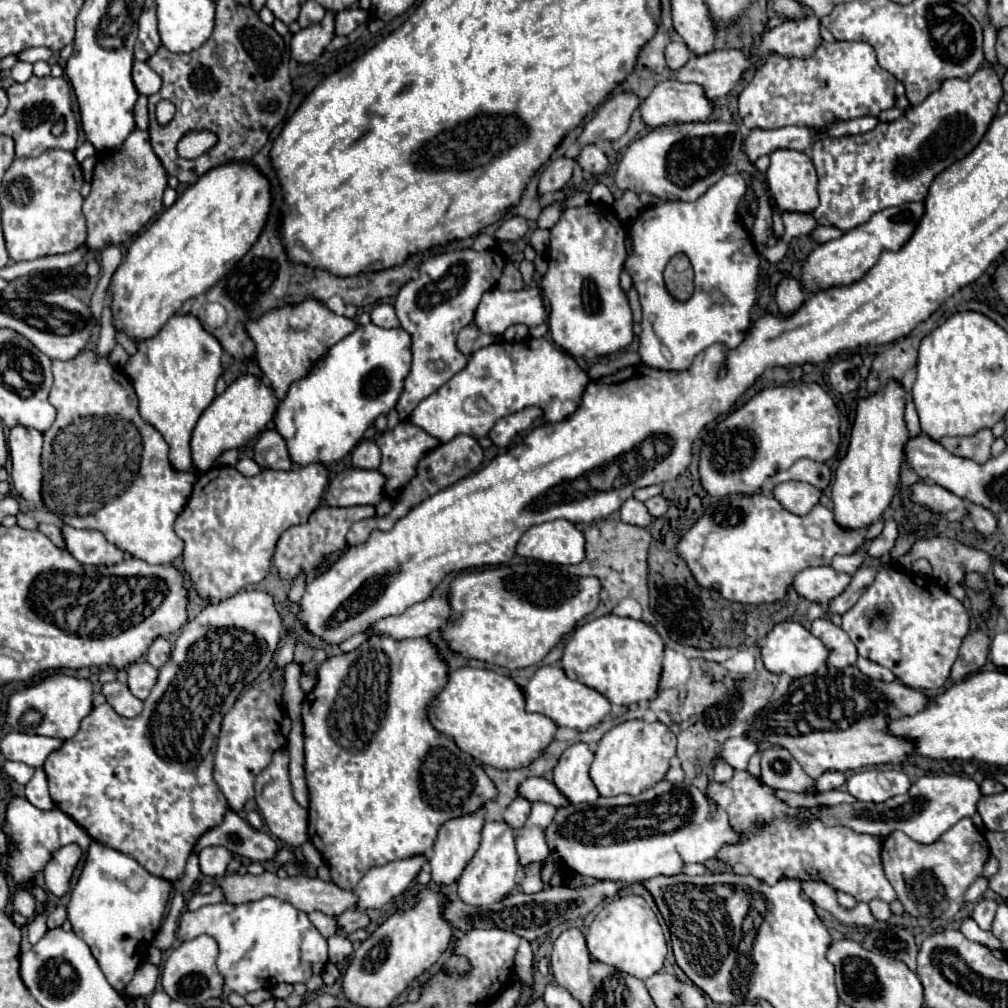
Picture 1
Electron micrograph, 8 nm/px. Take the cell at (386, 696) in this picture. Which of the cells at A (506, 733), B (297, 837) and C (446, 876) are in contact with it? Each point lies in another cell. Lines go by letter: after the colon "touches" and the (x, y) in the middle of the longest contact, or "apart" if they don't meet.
A: touches (443, 733)
B: touches (308, 824)
C: touches (451, 820)

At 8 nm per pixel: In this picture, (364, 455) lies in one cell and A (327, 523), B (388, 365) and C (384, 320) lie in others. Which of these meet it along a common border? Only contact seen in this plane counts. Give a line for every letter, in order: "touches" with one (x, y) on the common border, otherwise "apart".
A: apart
B: touches (355, 446)
C: apart

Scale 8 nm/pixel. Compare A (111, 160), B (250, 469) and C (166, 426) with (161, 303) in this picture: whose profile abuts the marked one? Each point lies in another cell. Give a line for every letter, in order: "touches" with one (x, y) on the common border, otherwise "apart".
A: touches (146, 226)
B: apart
C: touches (160, 329)

